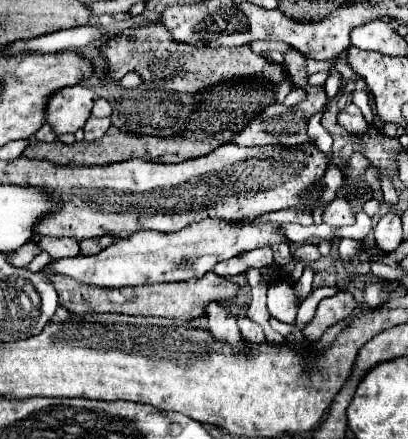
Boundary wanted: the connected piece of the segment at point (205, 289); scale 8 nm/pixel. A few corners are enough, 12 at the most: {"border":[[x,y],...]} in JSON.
{"border":[[213,272],[185,284],[99,288],[49,276],[73,314],[201,318],[237,284]]}

